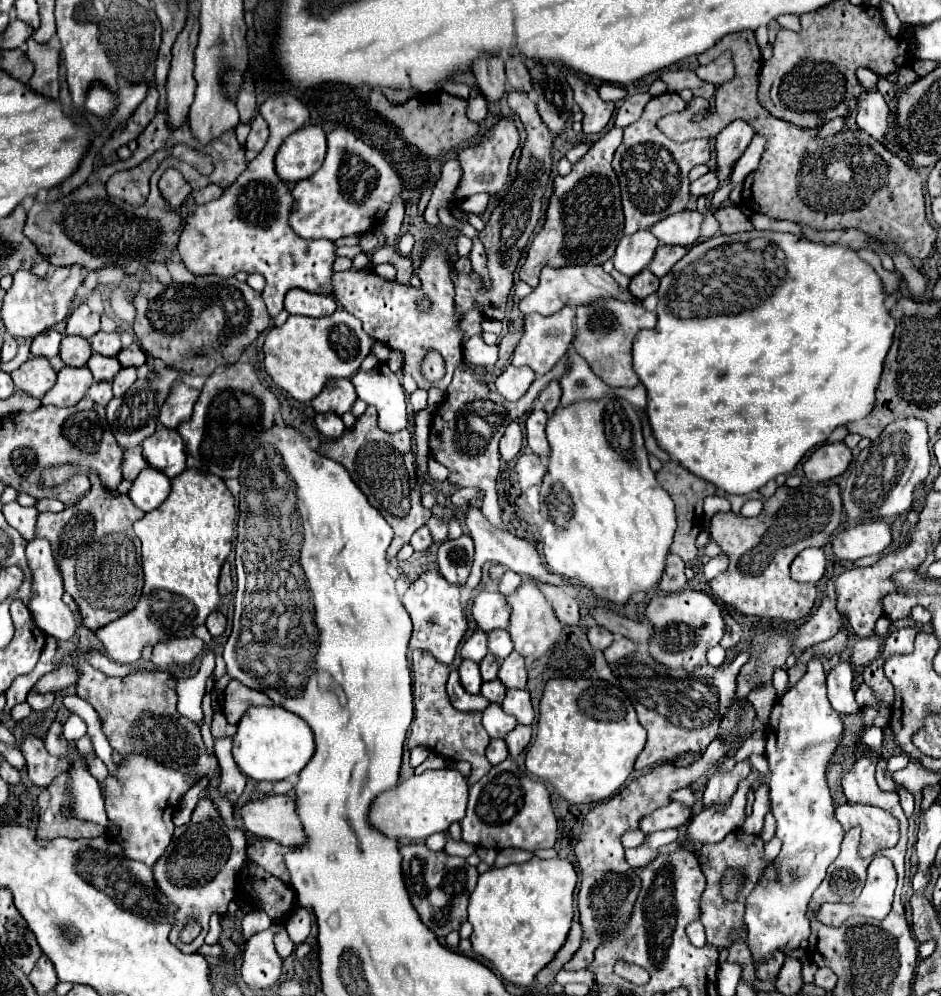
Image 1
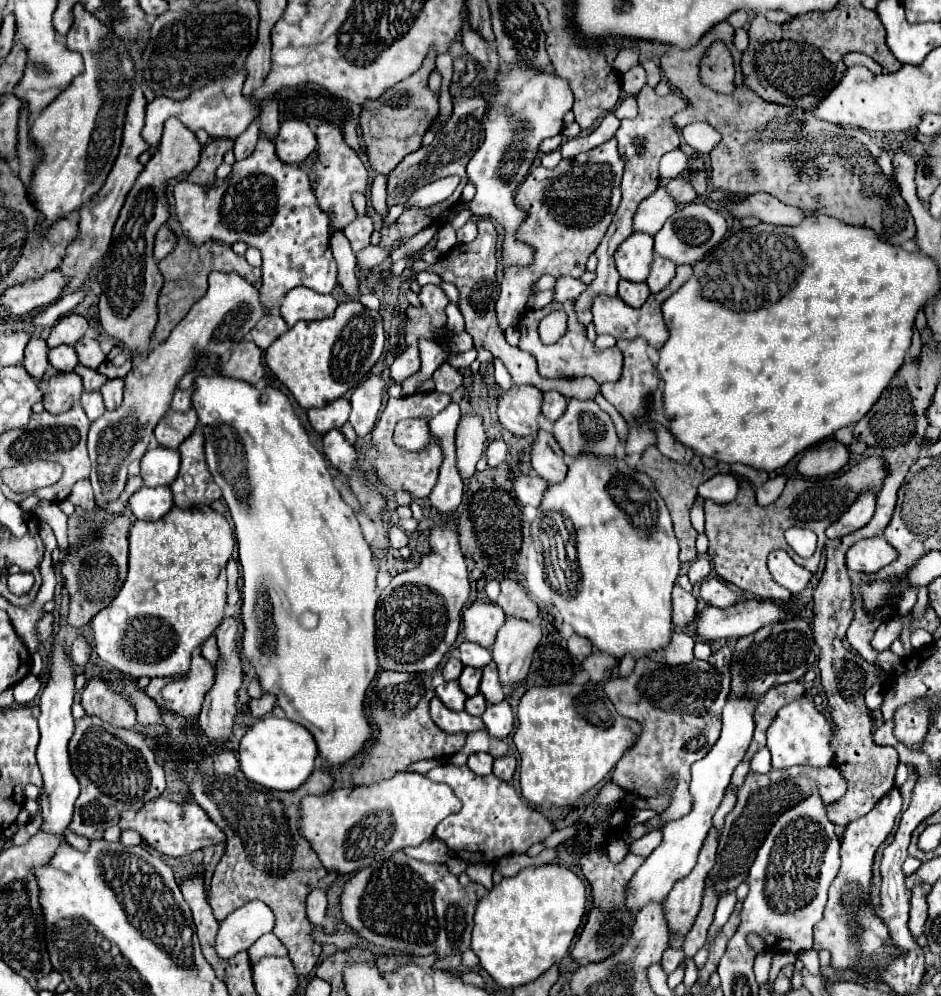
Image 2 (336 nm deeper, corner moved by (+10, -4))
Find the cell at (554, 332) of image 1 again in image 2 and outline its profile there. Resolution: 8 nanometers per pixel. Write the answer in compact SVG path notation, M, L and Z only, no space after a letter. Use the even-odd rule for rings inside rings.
M566 300L566 302L552 302L540 310L528 310L524 314L524 318L518 322L518 330L520 330L520 350L530 352L536 362L538 362L538 372L544 378L582 378L582 376L590 376L594 378L598 384L604 382L618 382L620 374L622 374L622 354L618 348L608 348L604 352L594 352L592 342L586 338L586 326L578 322L576 312L574 312L574 300ZM552 310L566 310L568 314L568 332L556 342L546 346L540 336L538 336L538 322Z

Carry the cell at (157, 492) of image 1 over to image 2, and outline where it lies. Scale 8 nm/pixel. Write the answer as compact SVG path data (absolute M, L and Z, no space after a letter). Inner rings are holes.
M142 486L132 498L130 498L130 508L132 514L138 520L158 520L164 514L168 514L172 510L174 502L172 502L172 492L166 486L158 486L158 488L148 488Z

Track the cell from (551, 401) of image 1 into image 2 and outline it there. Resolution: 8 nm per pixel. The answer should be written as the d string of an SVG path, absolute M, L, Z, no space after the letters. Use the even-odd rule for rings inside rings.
M546 392L544 394L544 404L542 404L542 414L548 420L556 422L564 414L566 406L568 406L568 400L560 392Z

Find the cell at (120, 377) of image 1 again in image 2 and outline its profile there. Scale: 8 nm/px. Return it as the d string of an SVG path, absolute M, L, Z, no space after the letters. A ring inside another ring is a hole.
M116 378L116 380L108 380L100 392L104 396L104 404L106 404L106 410L114 410L120 406L122 402L122 390L124 390L124 380L122 378Z

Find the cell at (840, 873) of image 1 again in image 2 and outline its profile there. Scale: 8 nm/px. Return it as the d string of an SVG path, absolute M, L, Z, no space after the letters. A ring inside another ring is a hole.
M892 790L866 816L846 826L842 848L840 848L842 866L836 880L830 886L824 918L822 922L816 924L816 930L814 930L814 950L830 950L832 966L836 970L864 972L864 966L884 966L888 960L892 960L898 954L888 936L888 928L874 914L868 892L870 892L870 882L872 882L874 854L878 846L890 834L894 820L900 814L900 808L902 808L902 796L898 790Z

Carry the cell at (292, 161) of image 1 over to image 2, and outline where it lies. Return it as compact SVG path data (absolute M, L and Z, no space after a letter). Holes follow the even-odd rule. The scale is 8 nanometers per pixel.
M286 120L276 134L276 154L286 164L304 162L316 148L316 136L306 122Z

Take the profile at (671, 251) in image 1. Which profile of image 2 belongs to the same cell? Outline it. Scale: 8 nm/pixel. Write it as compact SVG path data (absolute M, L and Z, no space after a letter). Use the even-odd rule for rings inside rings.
M654 258L652 262L652 268L650 268L650 276L646 280L646 284L650 286L650 292L656 294L660 290L664 290L670 280L674 278L674 270L676 270L676 264L674 262L668 262L668 258Z

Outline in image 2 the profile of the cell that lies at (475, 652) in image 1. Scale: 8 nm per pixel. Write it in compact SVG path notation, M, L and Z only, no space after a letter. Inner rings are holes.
M448 658L444 668L442 668L442 676L444 676L444 682L450 682L450 680L458 680L460 678L460 672L462 672L462 662L458 658Z

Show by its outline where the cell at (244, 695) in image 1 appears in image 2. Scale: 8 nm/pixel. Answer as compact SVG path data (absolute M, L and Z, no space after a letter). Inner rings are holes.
M264 694L262 698L248 702L250 712L252 712L254 718L262 718L262 716L266 716L268 712L272 712L274 704L276 704L276 696L274 696L274 694Z

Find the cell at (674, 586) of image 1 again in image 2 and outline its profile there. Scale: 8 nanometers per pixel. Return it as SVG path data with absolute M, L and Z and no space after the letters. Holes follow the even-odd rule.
M678 584L674 586L672 592L672 602L674 602L674 626L676 628L686 628L690 622L696 620L696 598L690 592L684 592Z

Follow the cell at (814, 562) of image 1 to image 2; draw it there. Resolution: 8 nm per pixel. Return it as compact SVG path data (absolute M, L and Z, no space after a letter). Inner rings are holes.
M774 550L768 556L768 570L770 570L772 578L780 586L790 590L792 594L798 594L800 590L804 590L808 580L812 578L812 574L806 568L798 566L786 550Z

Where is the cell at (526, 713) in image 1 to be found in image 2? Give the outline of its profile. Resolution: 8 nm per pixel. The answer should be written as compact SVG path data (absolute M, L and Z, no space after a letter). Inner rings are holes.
M506 700L500 704L490 704L488 710L482 714L482 720L492 738L504 740L514 728L514 714Z

